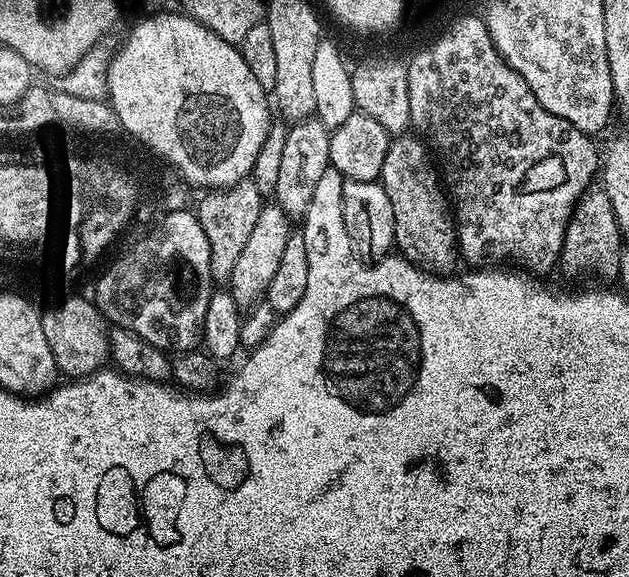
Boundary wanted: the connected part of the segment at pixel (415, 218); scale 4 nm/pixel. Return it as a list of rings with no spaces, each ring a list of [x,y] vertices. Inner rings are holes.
[[[413,133],[396,136],[387,149],[379,182],[387,189],[387,197],[391,197],[396,250],[401,250],[408,262],[416,263],[423,271],[452,272],[459,263],[455,215],[424,138]]]

